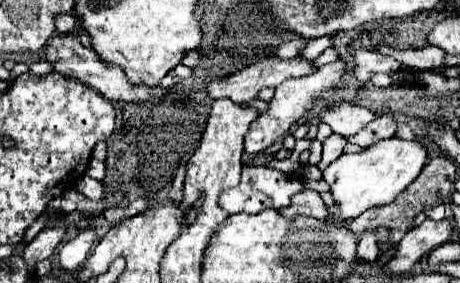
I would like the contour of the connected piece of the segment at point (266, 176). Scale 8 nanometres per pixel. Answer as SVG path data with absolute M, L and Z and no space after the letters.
M243 166L239 186L225 190L219 196L219 202L221 202L221 208L225 208L231 214L237 214L237 212L257 214L257 212L261 212L265 208L277 208L279 210L279 208L289 206L291 204L291 196L301 192L303 188L305 188L303 178L289 176L289 174L279 172L275 168L269 168L269 166Z

